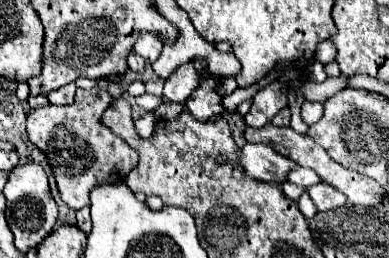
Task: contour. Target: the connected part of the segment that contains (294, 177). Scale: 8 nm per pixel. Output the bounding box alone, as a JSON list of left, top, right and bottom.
[289,166,321,188]

